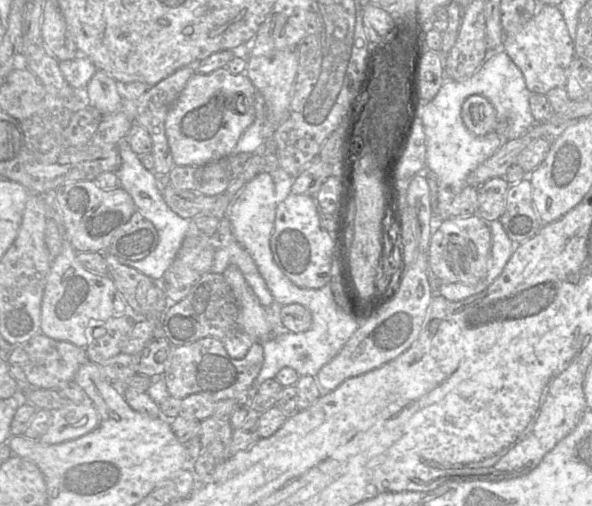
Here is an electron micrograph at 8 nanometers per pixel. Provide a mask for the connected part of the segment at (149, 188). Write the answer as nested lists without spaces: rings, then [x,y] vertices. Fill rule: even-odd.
[[[126,137],[117,143],[117,148],[122,159],[122,164],[117,171],[119,186],[131,195],[137,210],[154,224],[159,235],[156,249],[147,257],[138,261],[121,260],[121,262],[154,280],[162,280],[166,270],[174,261],[185,236],[192,231],[192,221],[182,218],[167,205],[155,173],[144,167],[140,156],[131,149]]]

